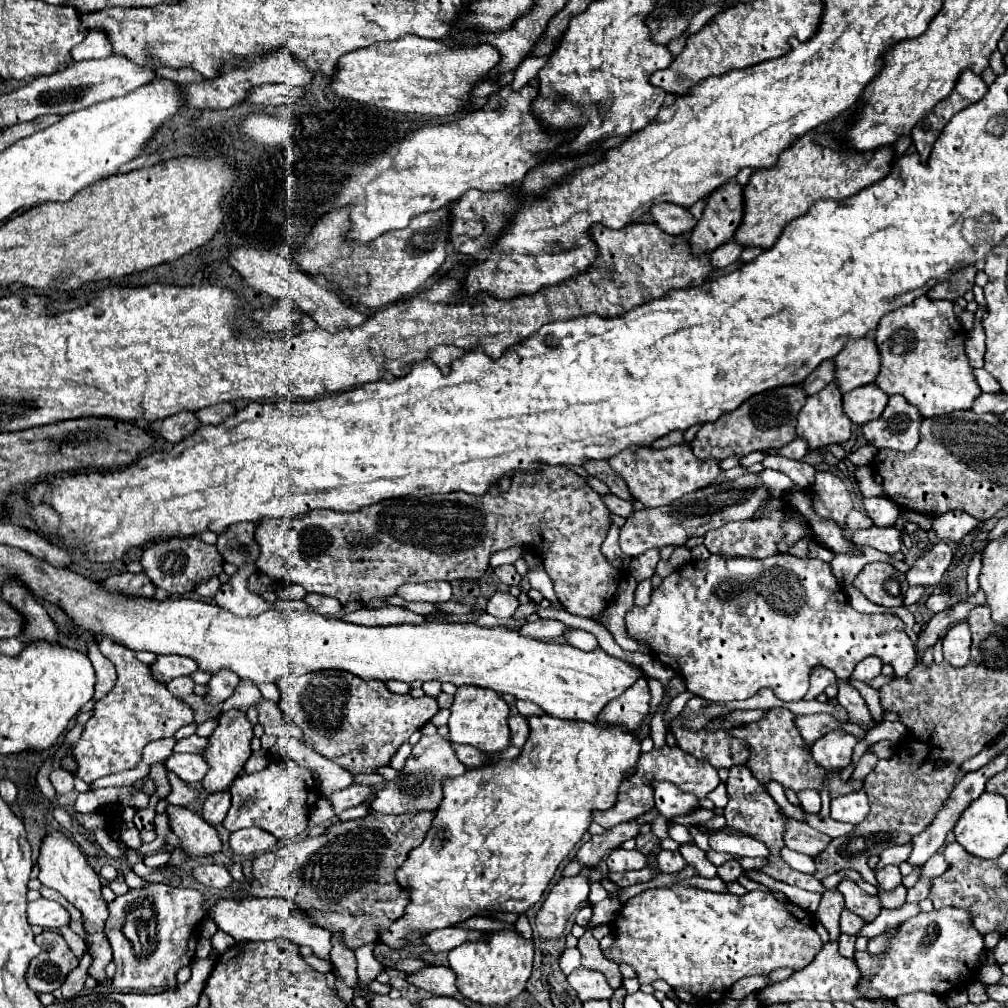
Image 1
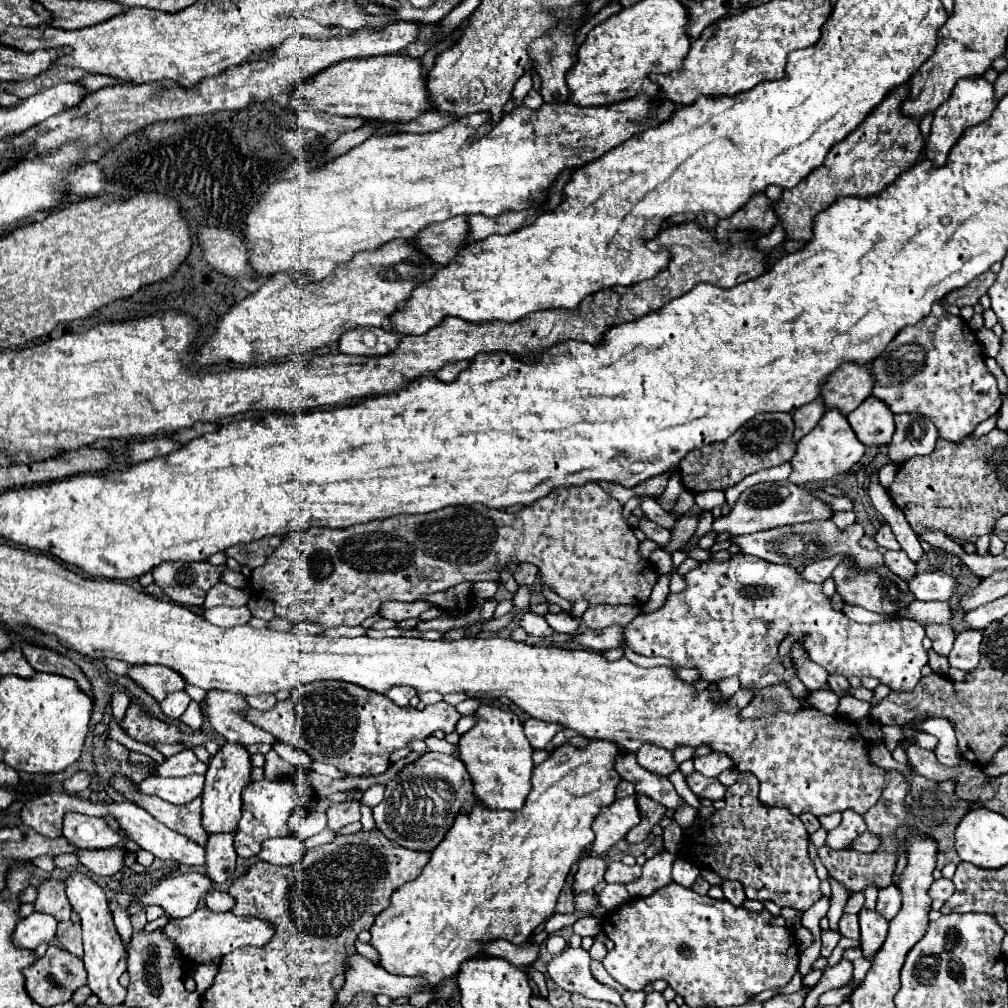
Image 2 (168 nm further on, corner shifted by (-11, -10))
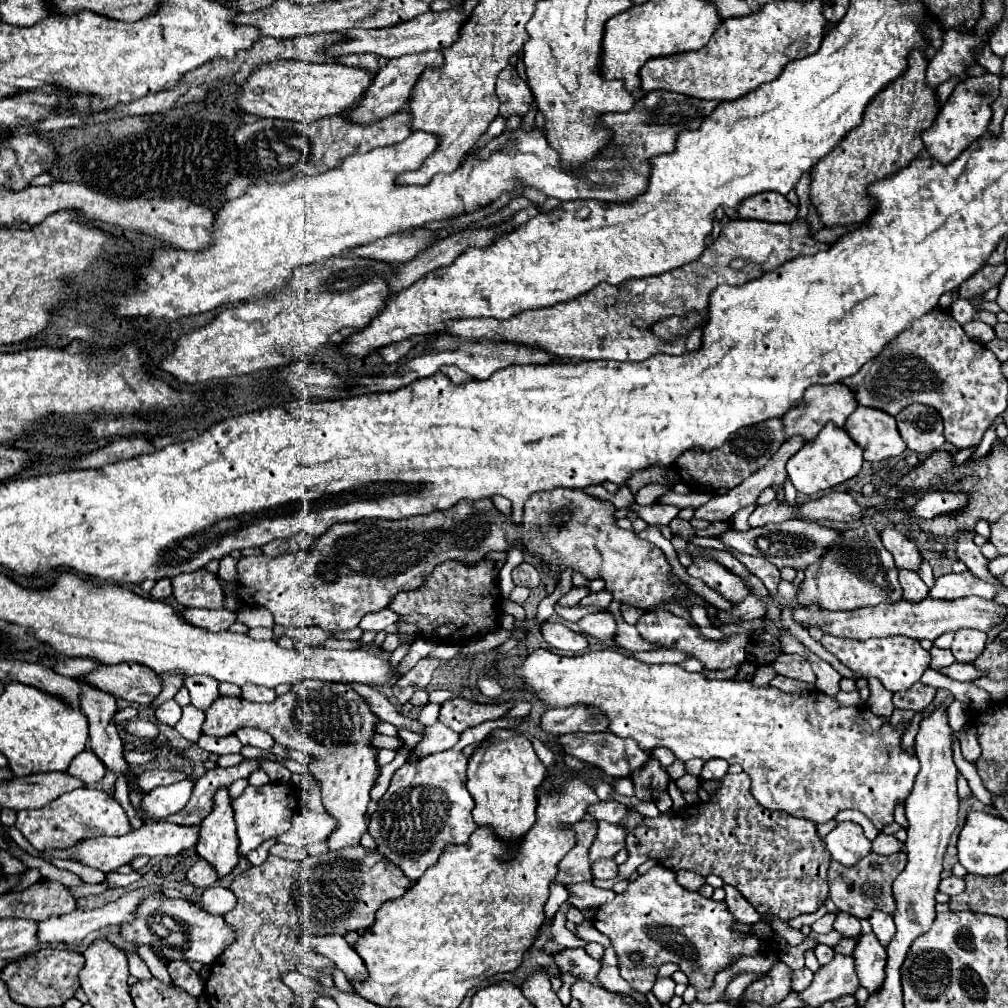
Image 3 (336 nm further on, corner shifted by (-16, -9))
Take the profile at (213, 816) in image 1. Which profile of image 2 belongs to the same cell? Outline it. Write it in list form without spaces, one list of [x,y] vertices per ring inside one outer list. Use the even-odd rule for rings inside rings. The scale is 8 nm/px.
[[[235,831],[227,833],[211,833],[207,843],[207,877],[215,879],[215,883],[225,883],[231,879],[235,871],[235,847],[233,847]]]

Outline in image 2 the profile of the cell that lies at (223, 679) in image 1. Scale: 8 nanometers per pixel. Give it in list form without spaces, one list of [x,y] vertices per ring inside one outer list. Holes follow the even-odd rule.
[[[209,691],[205,697],[205,717],[211,727],[229,743],[273,743],[275,737],[253,723],[247,723],[247,711],[251,709],[245,695],[227,691]]]

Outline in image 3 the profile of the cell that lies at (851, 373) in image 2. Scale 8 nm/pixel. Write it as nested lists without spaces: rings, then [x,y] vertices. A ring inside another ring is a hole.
[[[836,382],[828,386],[810,386],[800,398],[800,402],[780,418],[784,424],[784,438],[790,440],[792,436],[800,436],[804,442],[812,442],[828,422],[832,422],[834,426],[844,426],[846,418],[854,412],[854,408],[856,408],[854,394],[850,394],[850,388],[844,384]]]

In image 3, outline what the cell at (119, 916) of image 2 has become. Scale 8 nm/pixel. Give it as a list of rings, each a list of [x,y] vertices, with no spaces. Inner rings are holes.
[[[130,954],[130,956],[128,956],[128,962],[130,962],[130,974],[132,974],[132,976],[136,976],[138,980],[150,980],[150,978],[152,978],[148,966],[142,962],[140,956]]]

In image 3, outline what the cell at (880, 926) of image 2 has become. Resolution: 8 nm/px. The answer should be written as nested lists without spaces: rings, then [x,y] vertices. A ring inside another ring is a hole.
[[[866,934],[860,938],[852,956],[860,986],[864,986],[870,992],[870,996],[876,994],[876,990],[880,990],[886,978],[886,948],[880,946],[880,942],[876,942],[874,934]]]

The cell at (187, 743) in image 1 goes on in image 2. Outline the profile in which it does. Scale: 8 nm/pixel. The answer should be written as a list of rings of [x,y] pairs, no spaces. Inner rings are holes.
[[[185,749],[169,759],[163,765],[157,765],[157,773],[161,777],[185,777],[189,773],[205,773],[207,763],[199,761],[191,749]]]

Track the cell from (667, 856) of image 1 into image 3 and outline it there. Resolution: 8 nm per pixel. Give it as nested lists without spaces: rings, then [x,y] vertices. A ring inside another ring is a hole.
[[[680,870],[680,872],[676,872],[676,880],[686,890],[698,890],[706,882],[704,876],[700,876],[700,874],[692,872],[692,870]]]

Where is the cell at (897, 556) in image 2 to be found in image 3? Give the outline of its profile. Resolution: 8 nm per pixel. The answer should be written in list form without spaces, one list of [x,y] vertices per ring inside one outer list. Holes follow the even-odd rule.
[[[902,570],[898,580],[900,580],[900,586],[902,586],[902,598],[904,600],[922,602],[924,598],[928,598],[928,588],[918,574],[912,574],[910,570]]]

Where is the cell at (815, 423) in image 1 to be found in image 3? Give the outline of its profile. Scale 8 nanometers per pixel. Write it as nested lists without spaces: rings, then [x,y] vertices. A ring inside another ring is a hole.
[[[826,424],[818,438],[814,442],[808,442],[804,444],[796,456],[792,456],[786,464],[786,472],[788,472],[788,478],[792,480],[794,488],[800,492],[800,494],[806,494],[806,496],[812,496],[816,492],[822,492],[822,490],[828,490],[828,488],[834,488],[850,478],[854,478],[862,468],[862,450],[860,446],[856,446],[856,442],[852,442],[842,428],[834,428],[830,424]]]

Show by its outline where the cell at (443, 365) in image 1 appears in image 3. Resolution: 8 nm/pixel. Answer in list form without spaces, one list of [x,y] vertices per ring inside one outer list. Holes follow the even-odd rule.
[[[442,366],[440,370],[442,370],[442,374],[444,374],[444,376],[448,376],[454,384],[462,384],[462,382],[472,380],[466,372],[462,372],[462,370],[460,370],[460,368],[456,368],[456,366]]]

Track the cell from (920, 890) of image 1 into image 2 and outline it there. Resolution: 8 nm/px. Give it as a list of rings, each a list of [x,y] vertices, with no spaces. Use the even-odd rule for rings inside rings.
[[[939,879],[939,881],[933,881],[933,885],[929,887],[929,897],[931,899],[941,899],[941,901],[947,901],[949,899],[949,895],[953,893],[953,881],[949,881],[949,879]]]

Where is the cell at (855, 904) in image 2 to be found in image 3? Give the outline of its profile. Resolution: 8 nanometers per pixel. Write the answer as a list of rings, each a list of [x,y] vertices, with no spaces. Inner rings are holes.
[[[837,909],[834,913],[827,913],[822,918],[818,919],[810,927],[812,931],[819,934],[827,934],[833,930],[833,923],[836,919],[836,914],[839,912]]]

